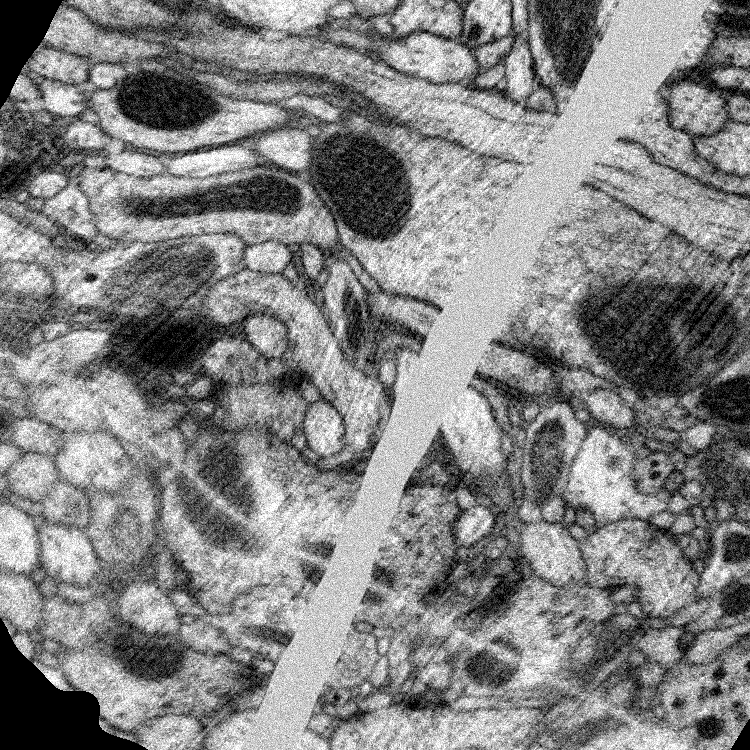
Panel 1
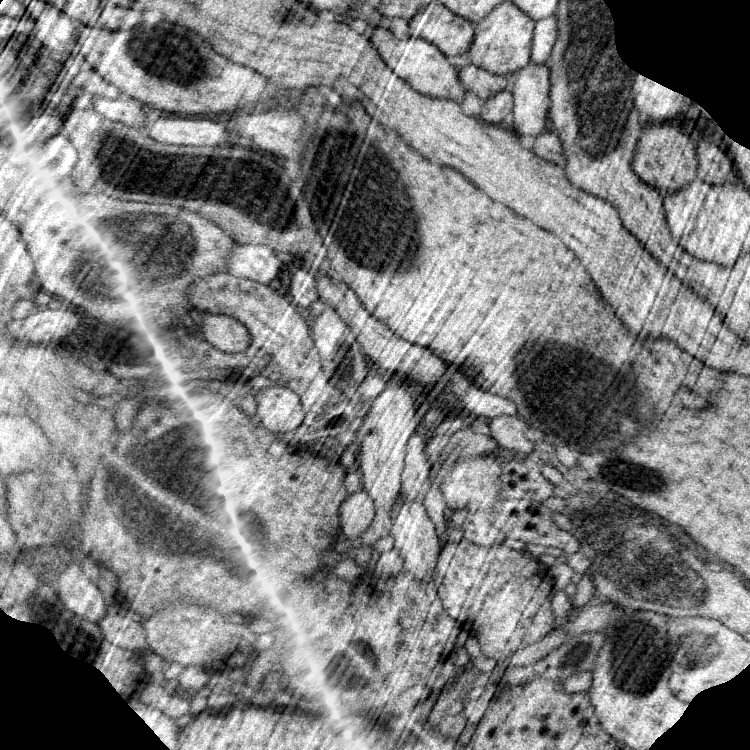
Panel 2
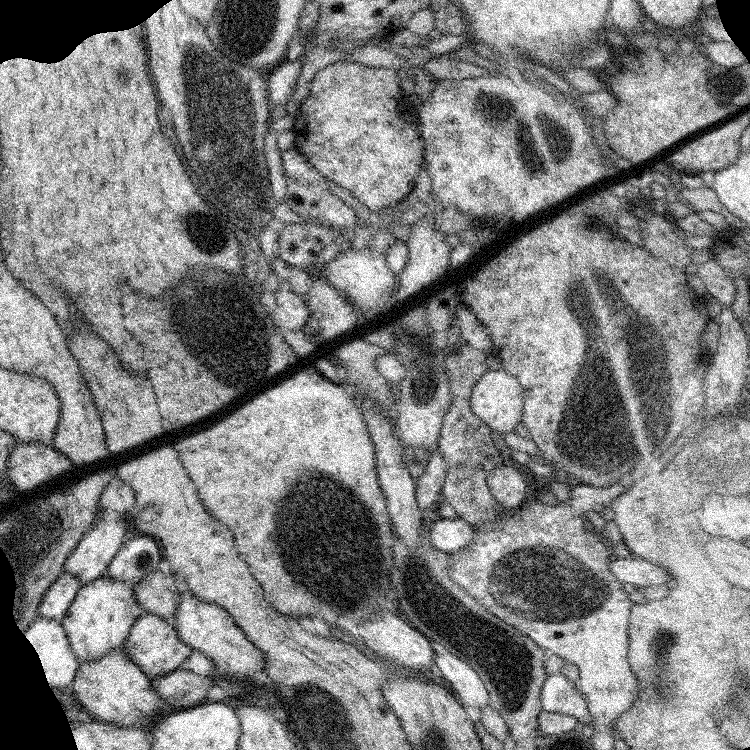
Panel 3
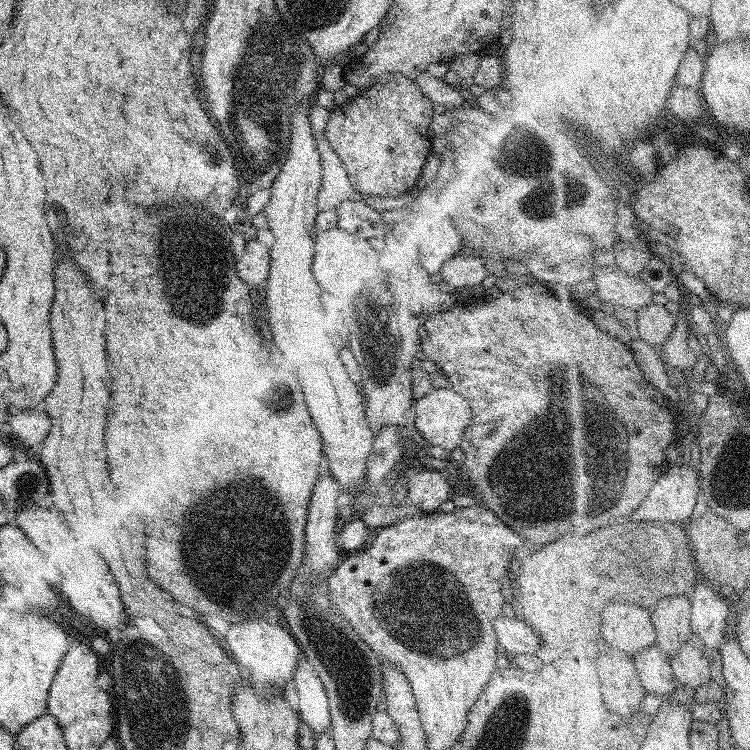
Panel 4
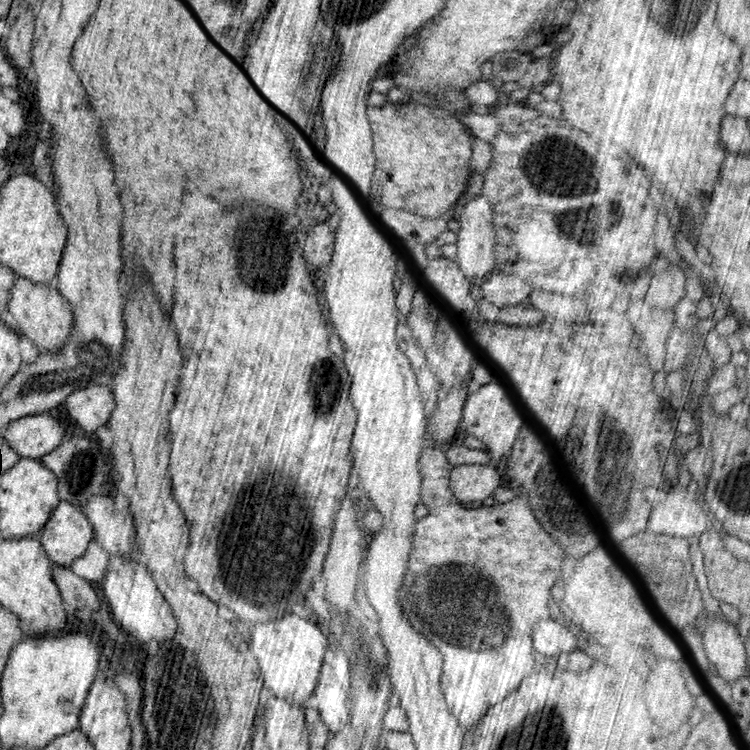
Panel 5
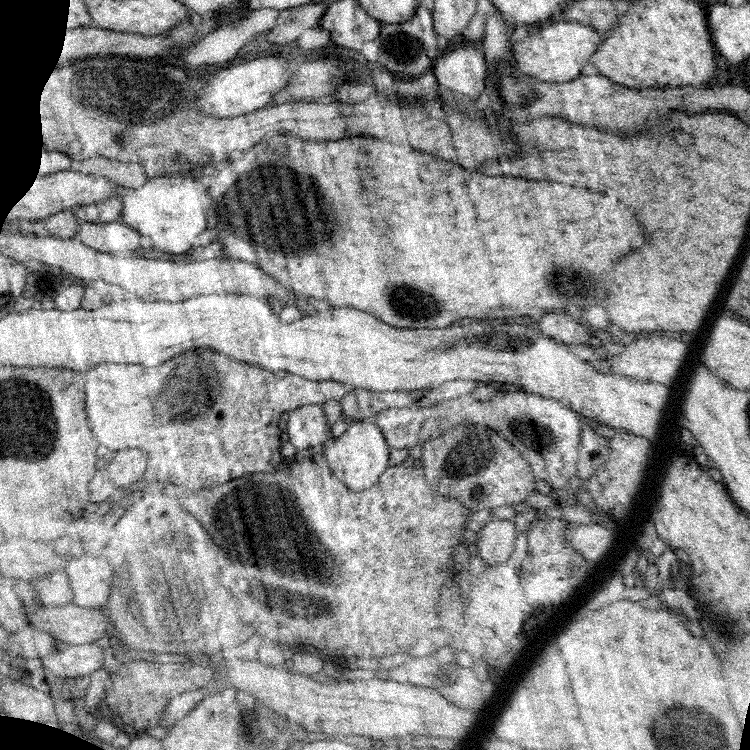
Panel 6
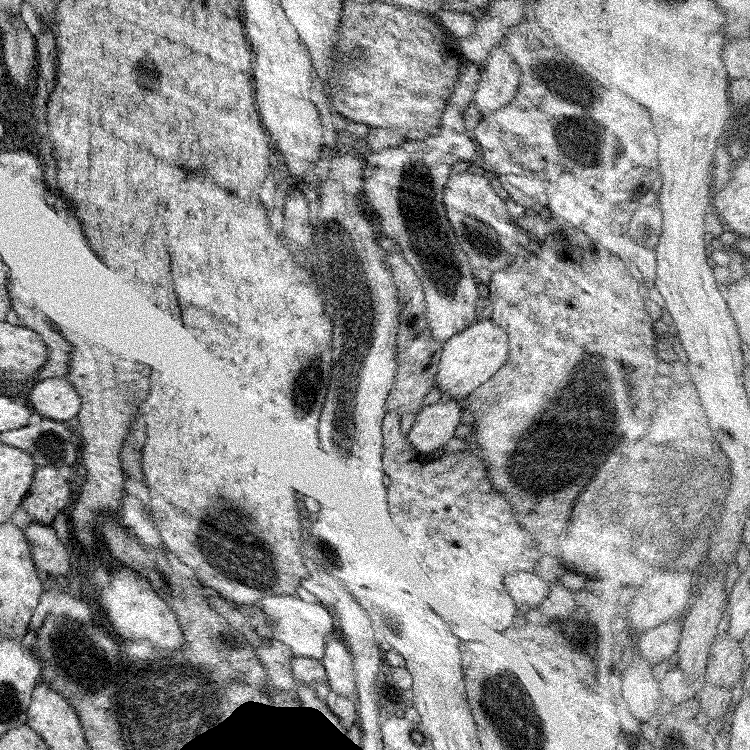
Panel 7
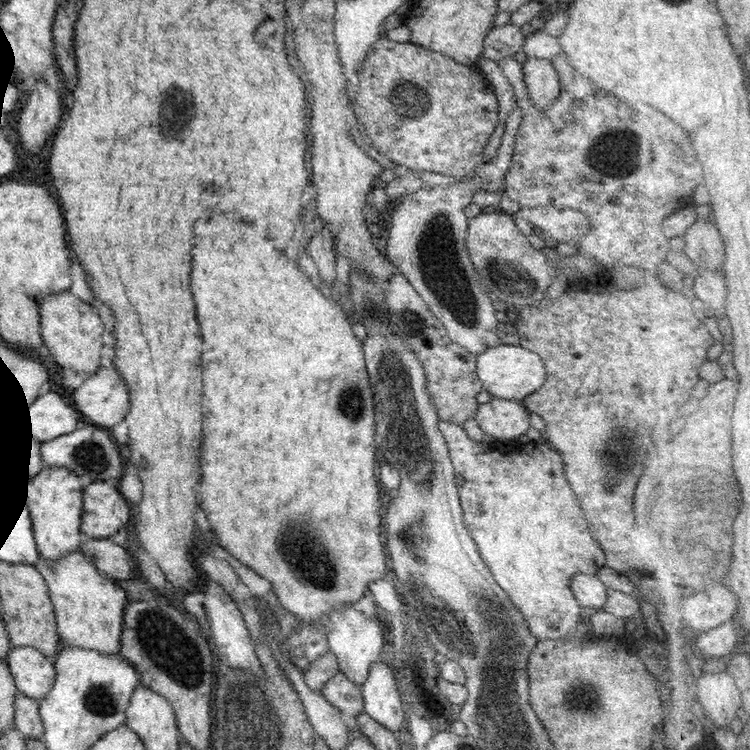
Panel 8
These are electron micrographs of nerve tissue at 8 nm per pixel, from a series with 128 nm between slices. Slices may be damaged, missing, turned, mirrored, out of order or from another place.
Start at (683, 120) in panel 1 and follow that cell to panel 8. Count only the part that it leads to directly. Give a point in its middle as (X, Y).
(73, 331)

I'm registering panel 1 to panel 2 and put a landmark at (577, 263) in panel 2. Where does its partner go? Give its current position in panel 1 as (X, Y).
(613, 201)

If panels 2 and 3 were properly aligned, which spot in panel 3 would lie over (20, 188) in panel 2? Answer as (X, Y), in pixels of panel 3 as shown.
(609, 693)

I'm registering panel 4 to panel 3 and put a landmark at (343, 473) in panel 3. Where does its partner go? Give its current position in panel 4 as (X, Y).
(284, 469)

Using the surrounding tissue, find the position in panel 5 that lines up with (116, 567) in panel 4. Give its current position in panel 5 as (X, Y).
(160, 560)

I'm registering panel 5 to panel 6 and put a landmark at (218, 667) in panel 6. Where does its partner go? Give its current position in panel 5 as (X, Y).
(693, 532)

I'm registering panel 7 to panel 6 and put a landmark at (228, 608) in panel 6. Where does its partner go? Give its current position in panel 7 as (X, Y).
(674, 425)

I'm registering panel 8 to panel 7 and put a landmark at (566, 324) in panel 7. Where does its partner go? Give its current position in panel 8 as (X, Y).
(609, 346)

